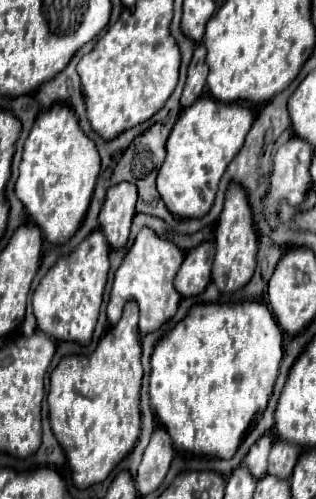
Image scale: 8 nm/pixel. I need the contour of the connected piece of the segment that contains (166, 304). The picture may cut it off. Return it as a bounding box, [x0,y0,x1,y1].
[108,228,184,334]

